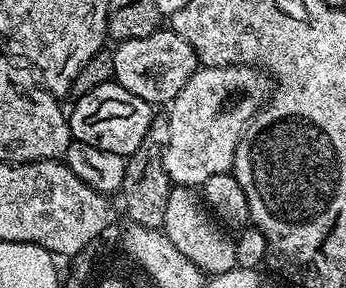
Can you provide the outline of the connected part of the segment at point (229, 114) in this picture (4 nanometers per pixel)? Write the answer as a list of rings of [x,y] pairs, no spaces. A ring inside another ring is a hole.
[[[211,65],[200,67],[184,83],[180,95],[170,102],[168,116],[168,143],[162,158],[164,159],[164,171],[168,171],[171,182],[175,186],[200,187],[212,175],[220,175],[233,170],[236,147],[240,139],[246,133],[246,126],[258,110],[270,100],[272,96],[272,81],[263,70],[254,68],[253,65],[225,65],[224,67],[212,67]]]

